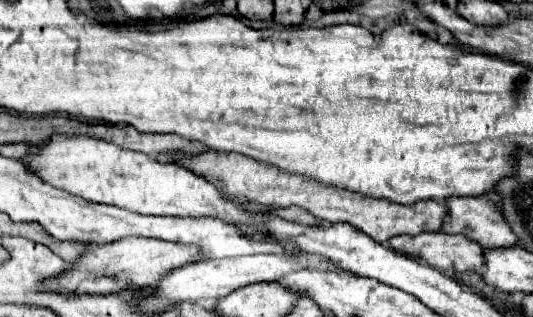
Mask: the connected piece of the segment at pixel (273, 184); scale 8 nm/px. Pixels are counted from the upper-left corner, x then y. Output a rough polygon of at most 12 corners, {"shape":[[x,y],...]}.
{"shape":[[165,152],[239,202],[299,206],[381,244],[435,232],[447,208],[367,198],[241,154]]}

